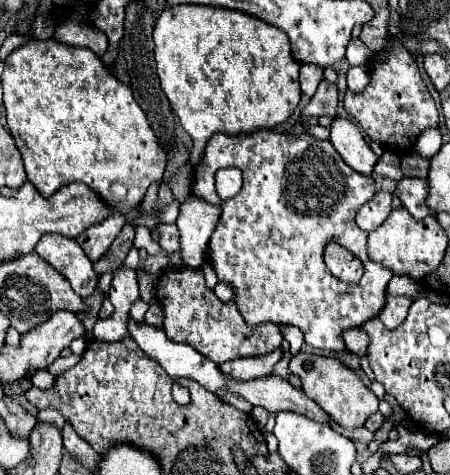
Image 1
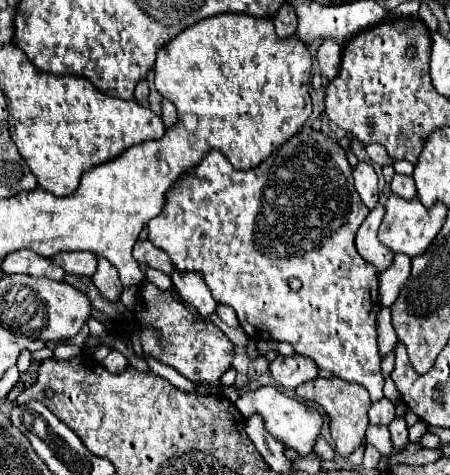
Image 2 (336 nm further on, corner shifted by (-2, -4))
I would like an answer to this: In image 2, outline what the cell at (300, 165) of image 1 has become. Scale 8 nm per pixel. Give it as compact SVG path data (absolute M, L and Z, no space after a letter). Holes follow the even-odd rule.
M304 126L296 136L286 140L268 160L264 160L260 166L256 166L252 170L246 170L246 172L236 170L222 152L210 150L202 158L202 162L198 166L194 166L184 176L180 176L180 180L176 180L176 184L168 190L166 198L168 200L166 200L162 212L148 222L150 242L156 248L164 250L178 270L200 270L204 274L204 280L206 280L214 300L218 304L226 304L226 306L234 308L234 312L236 312L236 316L240 320L240 326L244 328L244 332L250 338L290 342L298 354L312 358L320 370L326 370L326 372L332 372L338 378L362 384L370 392L372 402L378 402L384 396L382 394L384 378L382 378L382 370L380 370L380 354L378 354L378 344L376 344L376 340L378 340L376 316L380 312L378 270L372 268L372 264L368 264L364 258L360 258L360 254L356 252L356 246L354 246L354 236L356 236L360 224L364 222L364 218L368 216L370 210L364 206L364 202L360 200L360 196L358 196L358 192L354 188L352 168L350 168L350 164L346 160L344 150L336 144L336 140L332 140L330 136L326 136L322 132L312 130L310 126ZM290 278L298 278L302 282L302 288L298 292L292 292L292 288L288 286Z

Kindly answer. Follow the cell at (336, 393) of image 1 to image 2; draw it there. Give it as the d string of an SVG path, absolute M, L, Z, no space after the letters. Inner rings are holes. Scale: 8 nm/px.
M336 376L332 378L314 378L308 380L304 384L300 384L296 388L296 396L300 400L312 400L316 404L320 404L326 414L330 416L330 432L332 432L332 440L336 444L336 452L340 456L348 456L352 454L360 444L364 444L364 436L366 436L366 428L368 428L368 408L370 408L370 398L368 398L368 390L356 382L346 382L340 380Z

